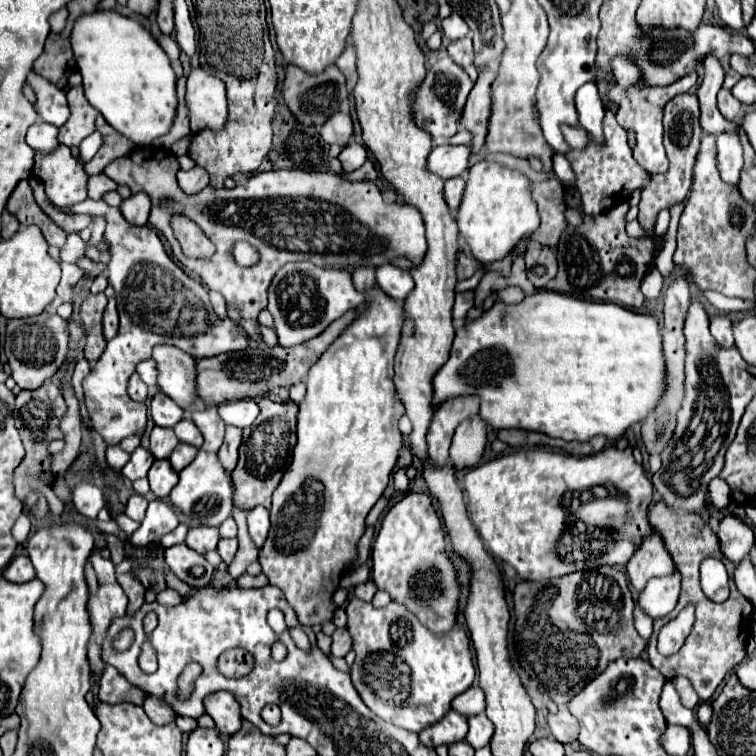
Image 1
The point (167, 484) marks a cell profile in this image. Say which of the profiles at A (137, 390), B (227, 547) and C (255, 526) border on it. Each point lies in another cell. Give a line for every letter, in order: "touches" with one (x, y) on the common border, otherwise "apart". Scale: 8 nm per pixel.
A: apart
B: apart
C: apart

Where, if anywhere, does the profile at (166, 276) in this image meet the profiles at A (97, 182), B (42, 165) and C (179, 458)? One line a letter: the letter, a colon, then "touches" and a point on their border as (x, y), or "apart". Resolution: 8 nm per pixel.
A: touches (93, 199)
B: touches (78, 202)
C: apart

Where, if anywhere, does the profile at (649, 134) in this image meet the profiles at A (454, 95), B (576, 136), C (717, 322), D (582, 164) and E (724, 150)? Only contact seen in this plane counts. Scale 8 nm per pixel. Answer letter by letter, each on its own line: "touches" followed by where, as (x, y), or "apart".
A: apart
B: apart
C: apart
D: touches (616, 120)
E: apart

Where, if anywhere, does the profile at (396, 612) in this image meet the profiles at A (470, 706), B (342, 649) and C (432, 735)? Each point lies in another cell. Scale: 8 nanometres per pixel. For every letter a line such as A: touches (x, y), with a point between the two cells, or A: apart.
A: touches (458, 694)
B: touches (350, 636)
C: touches (435, 722)

